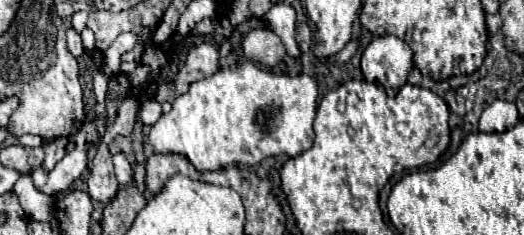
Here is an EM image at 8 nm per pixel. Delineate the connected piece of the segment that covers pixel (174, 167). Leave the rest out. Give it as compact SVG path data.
M151 155L149 161L147 161L147 179L145 179L147 191L149 191L151 195L157 195L157 193L163 189L163 185L167 183L167 179L173 177L173 175L177 175L177 173L181 173L181 175L185 175L185 177L189 177L189 179L199 179L197 169L195 169L183 155Z

